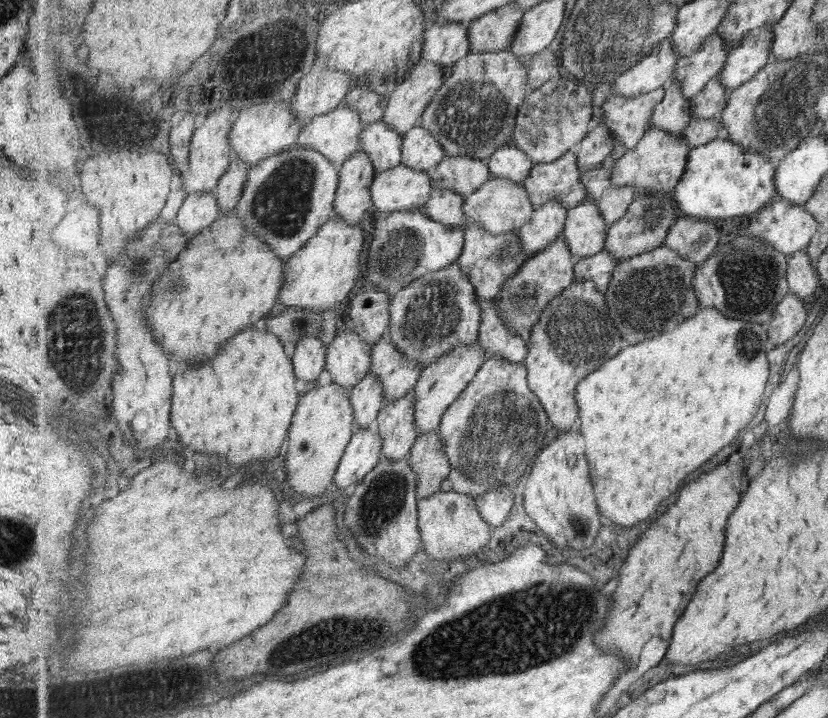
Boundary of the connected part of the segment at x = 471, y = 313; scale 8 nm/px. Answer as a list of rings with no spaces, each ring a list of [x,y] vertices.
[[[455,262],[443,270],[425,274],[392,296],[391,342],[411,363],[429,366],[457,346],[478,342],[482,310],[483,302],[477,296],[476,287]]]

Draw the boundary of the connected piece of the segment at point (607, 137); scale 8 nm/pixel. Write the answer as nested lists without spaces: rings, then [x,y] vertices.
[[[599,123],[576,149],[579,168],[583,172],[597,168],[613,152],[616,144],[616,137],[607,124]]]

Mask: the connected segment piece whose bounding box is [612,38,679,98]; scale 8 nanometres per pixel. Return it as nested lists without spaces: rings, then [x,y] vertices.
[[[670,38],[664,39],[657,55],[645,58],[643,62],[633,66],[612,82],[616,96],[639,96],[657,90],[658,87],[667,86],[675,79],[677,74],[677,46]]]

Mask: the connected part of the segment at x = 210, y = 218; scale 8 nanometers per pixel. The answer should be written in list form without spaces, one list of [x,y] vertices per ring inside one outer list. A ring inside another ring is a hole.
[[[197,192],[189,194],[184,200],[175,221],[181,226],[181,230],[185,230],[191,242],[220,218],[220,212],[215,192]]]

